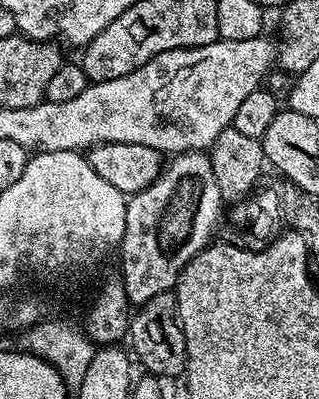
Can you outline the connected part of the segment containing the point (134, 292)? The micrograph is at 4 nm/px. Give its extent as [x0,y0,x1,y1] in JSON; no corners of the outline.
[117,150,224,304]

